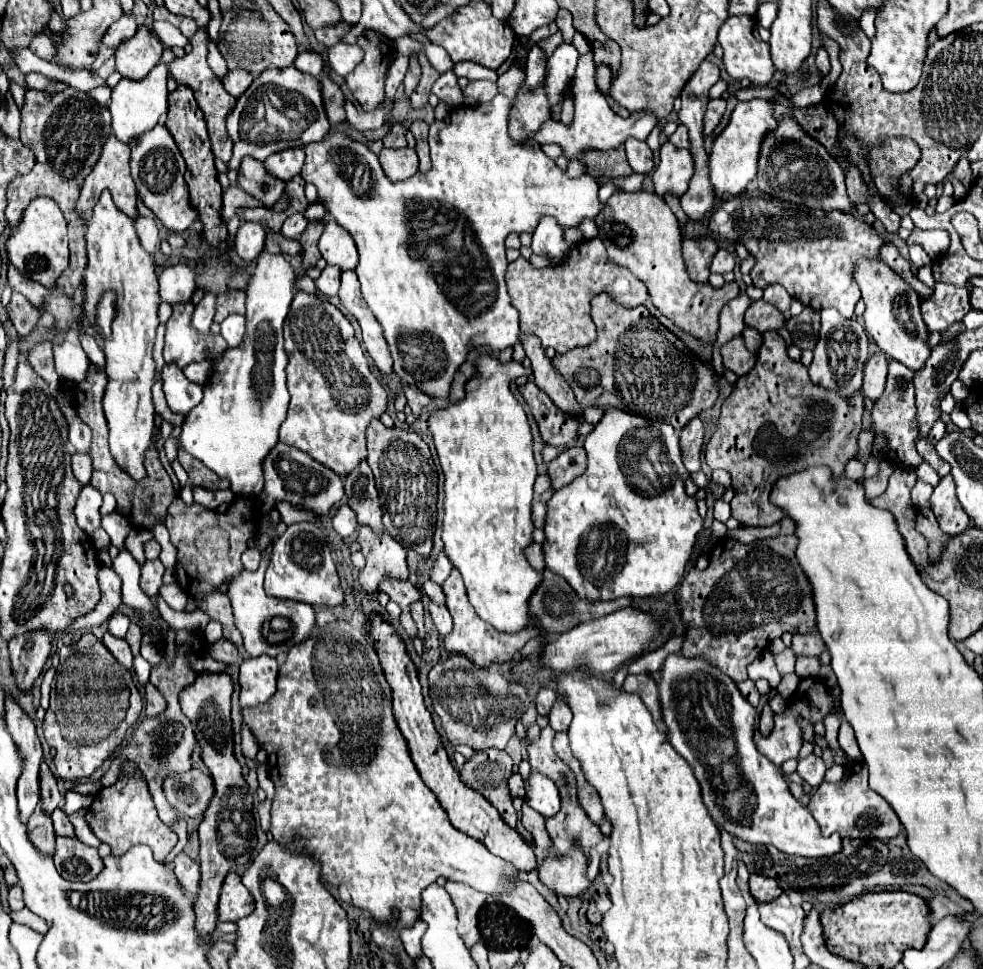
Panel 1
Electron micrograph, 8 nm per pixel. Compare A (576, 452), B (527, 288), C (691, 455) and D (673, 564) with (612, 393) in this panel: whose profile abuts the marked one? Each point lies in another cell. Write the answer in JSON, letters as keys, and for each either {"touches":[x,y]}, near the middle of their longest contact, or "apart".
{"A":"apart","B":{"touches":[594,321]},"C":{"touches":[687,422]},"D":{"touches":[642,416]}}

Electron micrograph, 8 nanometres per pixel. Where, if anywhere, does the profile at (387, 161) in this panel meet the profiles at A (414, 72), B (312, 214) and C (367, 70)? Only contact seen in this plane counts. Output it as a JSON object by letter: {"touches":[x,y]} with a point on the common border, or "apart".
{"A":"apart","B":"apart","C":"apart"}

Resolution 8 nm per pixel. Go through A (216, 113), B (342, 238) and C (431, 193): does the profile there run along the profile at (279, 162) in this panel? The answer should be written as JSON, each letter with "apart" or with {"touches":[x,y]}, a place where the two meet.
{"A":"apart","B":"apart","C":{"touches":[303,160]}}

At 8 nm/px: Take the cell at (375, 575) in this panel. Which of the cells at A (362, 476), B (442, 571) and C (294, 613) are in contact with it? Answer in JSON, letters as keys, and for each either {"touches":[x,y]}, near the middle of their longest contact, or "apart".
{"A":{"touches":[371,527]},"B":"apart","C":"apart"}

